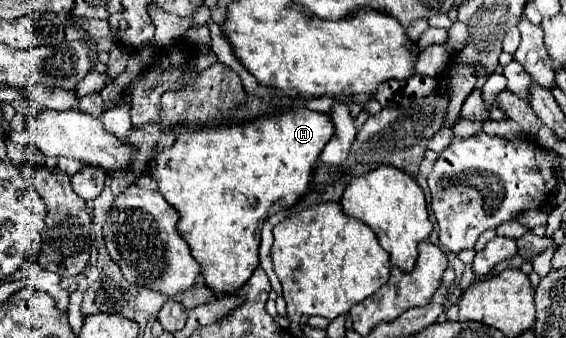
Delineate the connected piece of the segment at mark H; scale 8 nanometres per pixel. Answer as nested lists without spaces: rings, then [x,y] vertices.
[[[304,108],[268,114],[238,126],[220,126],[220,130],[182,132],[170,148],[164,148],[154,156],[150,178],[158,182],[158,190],[168,204],[178,210],[178,232],[190,246],[194,260],[200,264],[206,288],[218,294],[230,294],[246,284],[258,268],[258,246],[264,220],[278,210],[292,208],[308,194],[316,160],[332,134],[334,126],[326,114]]]

